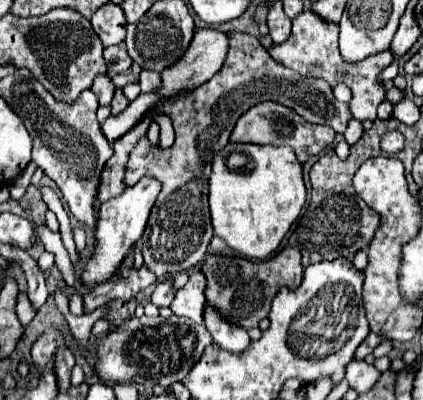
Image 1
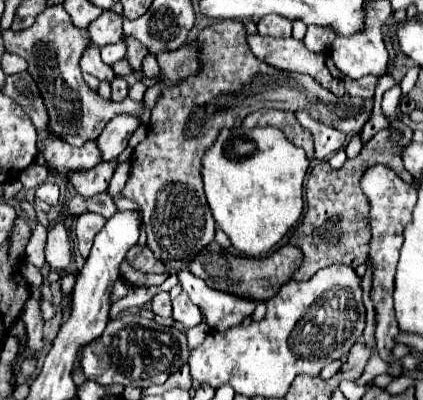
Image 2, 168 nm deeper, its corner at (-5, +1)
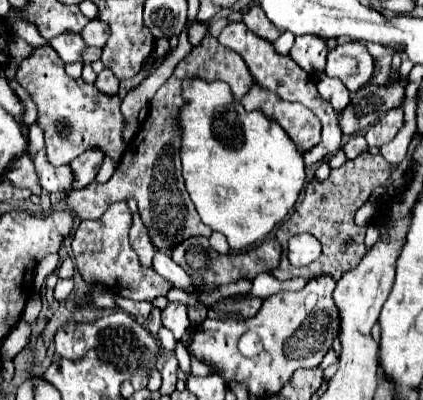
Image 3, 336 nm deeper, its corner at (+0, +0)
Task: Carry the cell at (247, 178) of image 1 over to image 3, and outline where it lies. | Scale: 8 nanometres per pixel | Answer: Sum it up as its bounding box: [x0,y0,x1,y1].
[179,78,305,252]

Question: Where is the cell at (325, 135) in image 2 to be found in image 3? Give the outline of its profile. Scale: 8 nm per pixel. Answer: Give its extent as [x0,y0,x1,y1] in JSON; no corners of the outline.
[217,22,342,166]

